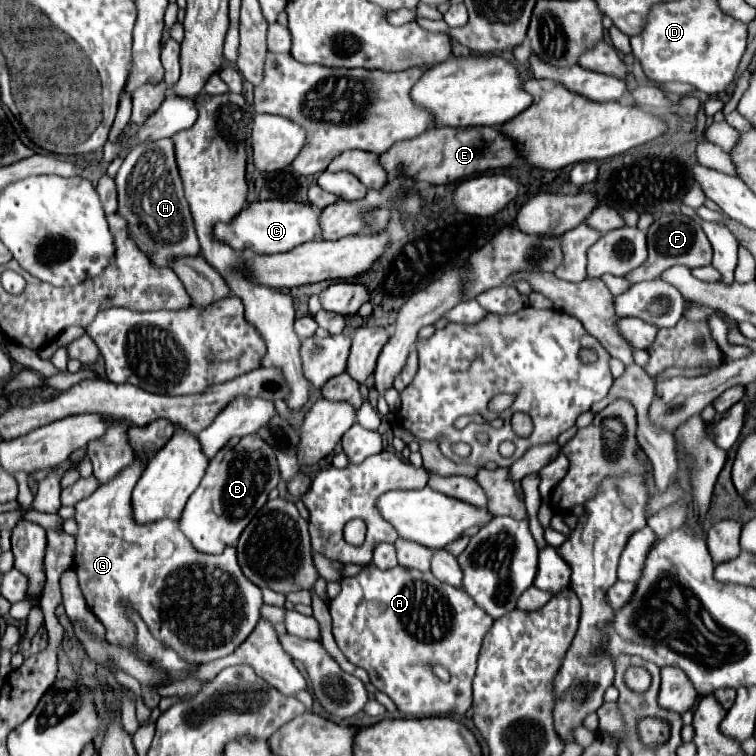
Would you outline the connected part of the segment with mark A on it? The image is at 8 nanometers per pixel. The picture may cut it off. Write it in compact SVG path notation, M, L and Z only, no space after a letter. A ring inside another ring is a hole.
M371 562L363 566L357 576L341 580L341 592L329 602L329 608L333 618L333 636L339 650L351 664L363 668L369 674L369 682L377 690L385 692L401 712L417 716L441 716L465 714L471 708L471 680L475 676L481 642L493 626L493 618L469 596L465 596L465 592L439 582L431 572L417 572L401 566L395 566L391 570L379 570ZM427 662L439 662L449 668L451 680L437 680L433 674L429 674L429 668L425 668Z

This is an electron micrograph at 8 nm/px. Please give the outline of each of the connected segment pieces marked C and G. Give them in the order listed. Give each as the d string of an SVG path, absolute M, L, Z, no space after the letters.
M265 200L249 204L239 216L229 224L217 224L215 236L229 242L235 250L249 250L255 254L279 254L297 248L299 244L321 238L319 212L311 204L301 204L293 200Z
M135 460L133 468L125 468L125 472L121 472L113 484L99 486L91 496L75 504L75 520L79 530L75 534L77 550L73 570L79 578L83 598L91 612L103 622L109 644L117 644L117 640L133 640L133 628L129 628L129 622L125 616L121 616L121 600L127 600L145 620L153 636L157 636L157 640L165 640L165 644L169 644L175 652L181 652L185 660L197 660L201 664L223 658L245 642L245 638L257 626L261 618L259 608L263 604L261 590L245 580L241 568L237 568L235 548L225 548L221 556L205 556L201 552L193 552L193 546L179 530L179 522L159 520L157 524L147 526L137 524L131 512L131 492L141 472L143 468Z

